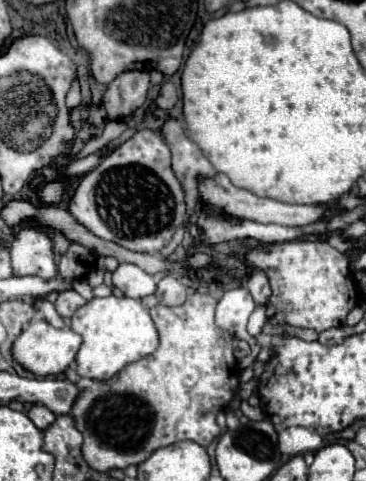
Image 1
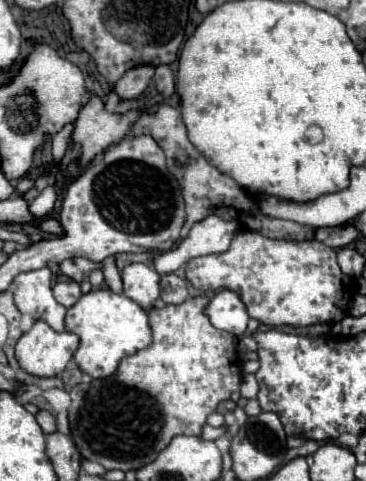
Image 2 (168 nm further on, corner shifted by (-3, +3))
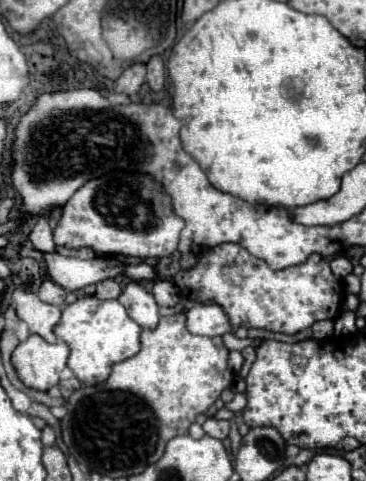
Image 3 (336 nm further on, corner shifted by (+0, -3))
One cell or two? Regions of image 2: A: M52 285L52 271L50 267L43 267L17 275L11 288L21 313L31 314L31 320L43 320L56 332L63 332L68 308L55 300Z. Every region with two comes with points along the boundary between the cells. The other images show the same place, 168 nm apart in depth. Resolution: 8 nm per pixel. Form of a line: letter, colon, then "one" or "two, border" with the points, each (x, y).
A: one

